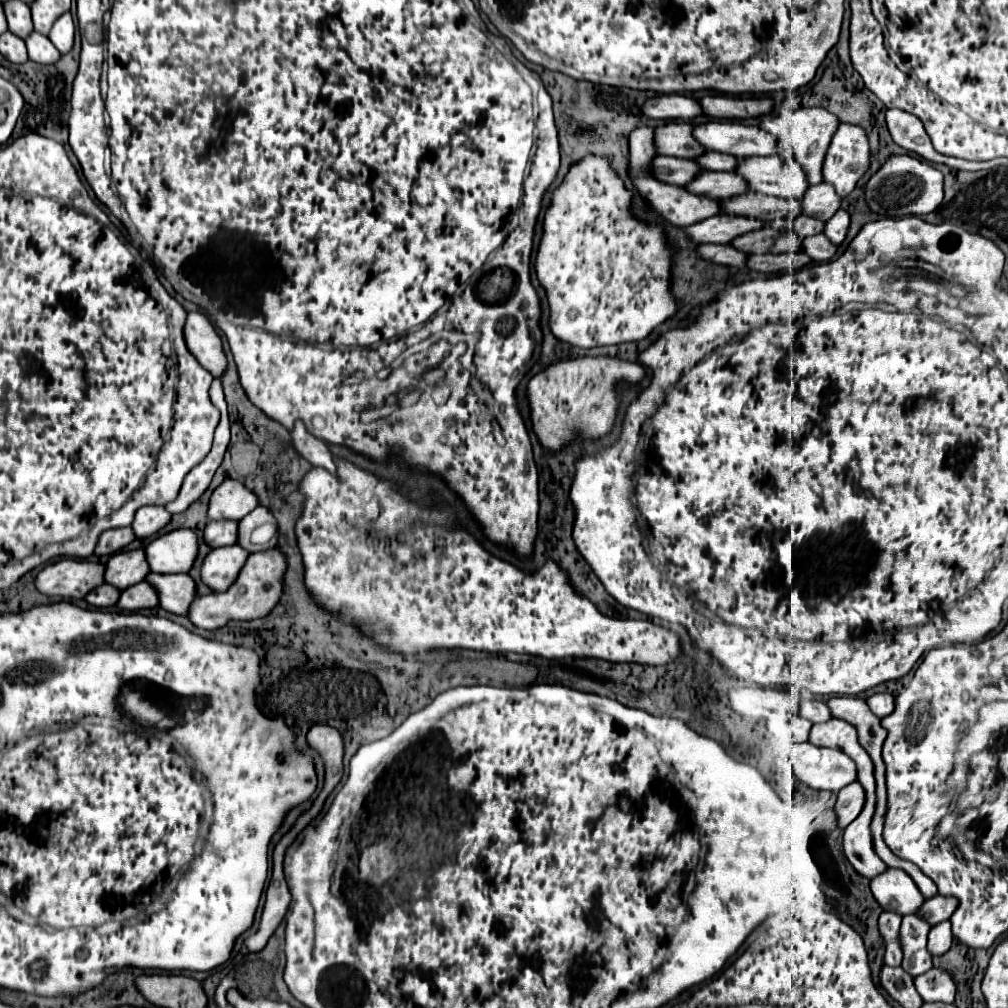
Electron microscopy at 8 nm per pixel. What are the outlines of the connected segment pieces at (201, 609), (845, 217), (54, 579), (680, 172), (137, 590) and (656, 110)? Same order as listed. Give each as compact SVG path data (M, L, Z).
M277 549L251 553L245 561L243 569L239 571L235 583L225 593L211 593L195 597L189 607L189 621L199 629L219 629L227 621L249 621L265 617L281 597L281 581L285 573L285 557Z
M839 209L829 221L825 221L823 235L825 235L831 243L839 245L839 243L845 239L845 235L847 235L847 227L849 227L849 213L843 211L843 209Z
M61 559L45 565L37 577L35 587L47 597L83 599L93 587L103 583L103 565L77 559Z
M657 155L649 163L649 171L655 179L669 183L669 185L685 185L697 171L701 171L693 161L689 159L677 159L677 157L663 157Z
M145 581L121 591L121 597L117 601L117 609L121 611L141 611L141 609L153 609L157 607L157 593L153 587Z
M671 93L671 95L657 95L657 97L647 99L641 107L641 115L649 117L649 119L689 121L689 119L701 115L701 107L699 107L699 101L695 101L691 97Z

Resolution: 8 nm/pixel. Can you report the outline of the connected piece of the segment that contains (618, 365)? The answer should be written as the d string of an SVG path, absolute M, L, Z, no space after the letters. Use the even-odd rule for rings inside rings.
M581 357L571 361L561 361L537 373L529 385L527 395L531 403L533 429L547 449L559 449L573 437L601 437L611 431L617 409L617 395L613 391L615 383L625 379L639 383L645 369L639 363L629 363L609 357Z

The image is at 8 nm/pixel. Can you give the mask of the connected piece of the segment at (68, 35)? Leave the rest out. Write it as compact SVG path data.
M63 13L53 23L49 39L59 49L59 53L69 53L71 47L73 47L73 35L75 35L75 25L73 25L73 19L71 19L71 13Z

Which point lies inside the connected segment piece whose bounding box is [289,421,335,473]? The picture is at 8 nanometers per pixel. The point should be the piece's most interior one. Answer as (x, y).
(314, 450)

